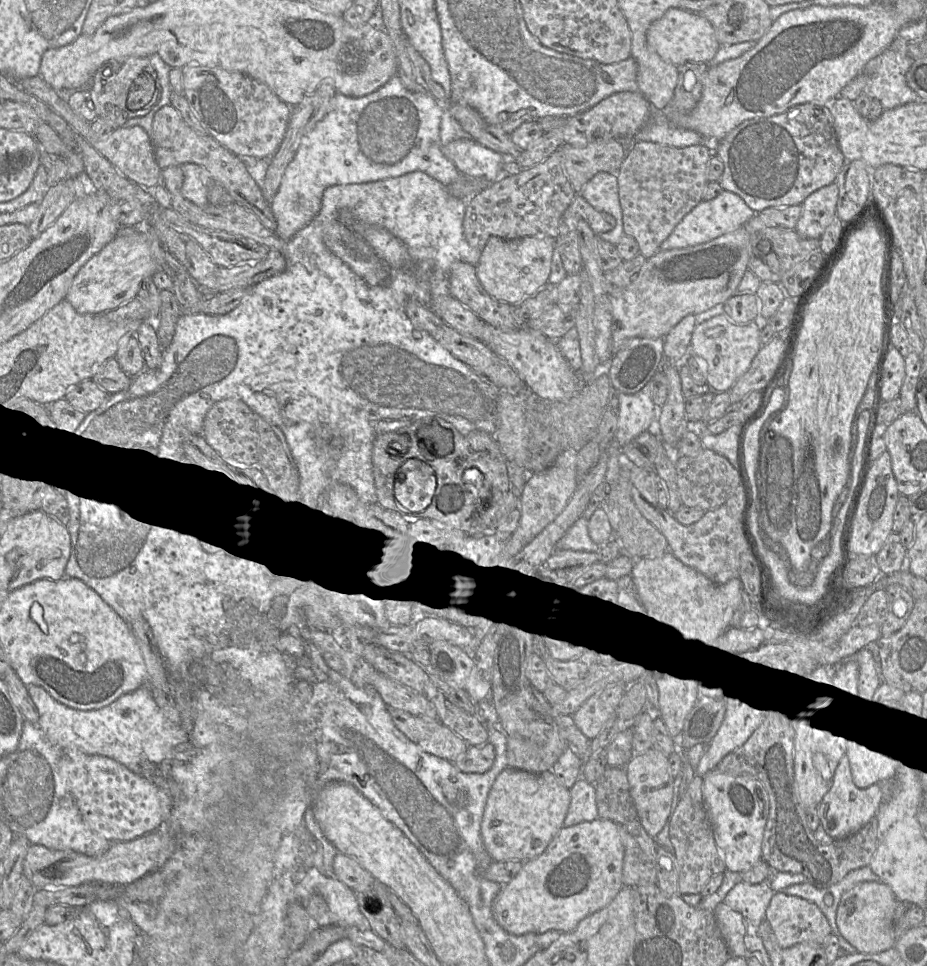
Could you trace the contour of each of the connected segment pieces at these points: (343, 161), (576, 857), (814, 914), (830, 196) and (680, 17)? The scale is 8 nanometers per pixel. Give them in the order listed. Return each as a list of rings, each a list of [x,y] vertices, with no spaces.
[[[398,75],[362,97],[350,97],[336,92],[325,116],[302,137],[294,158],[284,172],[280,187],[269,204],[276,220],[275,234],[288,241],[310,223],[320,211],[325,189],[333,185],[376,182],[419,171],[445,187],[450,186],[462,174],[443,152],[440,140],[442,115],[442,105],[426,92],[408,90]]]
[[[598,817],[590,822],[582,822],[574,826],[562,827],[541,855],[524,862],[519,873],[507,884],[501,885],[502,887],[492,904],[493,917],[506,932],[515,936],[527,933],[544,933],[549,930],[557,930],[563,933],[571,932],[584,918],[605,908],[622,889],[624,886],[622,880],[623,858],[624,846],[622,835],[614,822]]]
[[[784,891],[774,893],[765,920],[782,948],[799,943],[822,946],[825,938],[832,933],[827,918],[814,903],[787,895]]]
[[[831,183],[810,194],[802,204],[795,230],[803,238],[820,239],[836,214],[838,185]]]
[[[670,8],[647,30],[649,46],[665,61],[680,66],[688,62],[709,63],[720,45],[711,23],[700,13]]]

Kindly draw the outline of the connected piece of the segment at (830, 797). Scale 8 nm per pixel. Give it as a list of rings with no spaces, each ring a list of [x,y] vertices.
[[[845,756],[835,770],[830,790],[817,806],[817,813],[824,830],[835,840],[841,840],[856,833],[875,818],[883,800],[883,790],[879,783],[863,789],[856,786],[849,758]]]

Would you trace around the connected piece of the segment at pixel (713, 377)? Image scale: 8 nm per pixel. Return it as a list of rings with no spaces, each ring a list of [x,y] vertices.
[[[721,314],[696,325],[689,353],[705,360],[707,384],[712,392],[718,393],[731,390],[737,380],[747,372],[760,348],[760,329],[755,321],[736,324]]]

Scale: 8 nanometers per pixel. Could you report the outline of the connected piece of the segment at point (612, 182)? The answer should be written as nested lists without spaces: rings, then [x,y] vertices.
[[[597,173],[583,186],[579,195],[595,209],[609,213],[615,218],[615,227],[608,232],[601,233],[598,237],[616,245],[624,235],[617,174]]]

